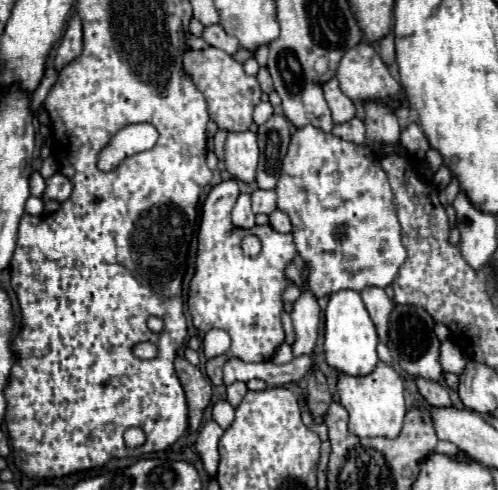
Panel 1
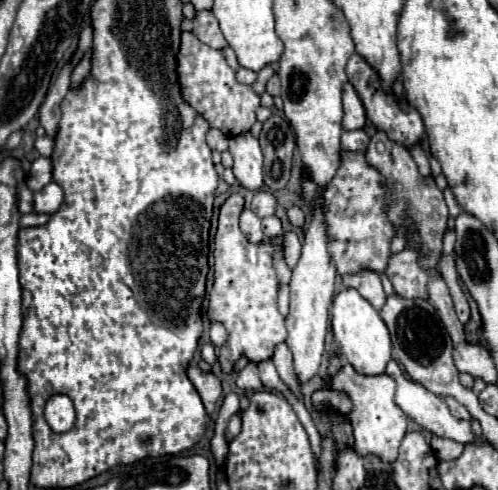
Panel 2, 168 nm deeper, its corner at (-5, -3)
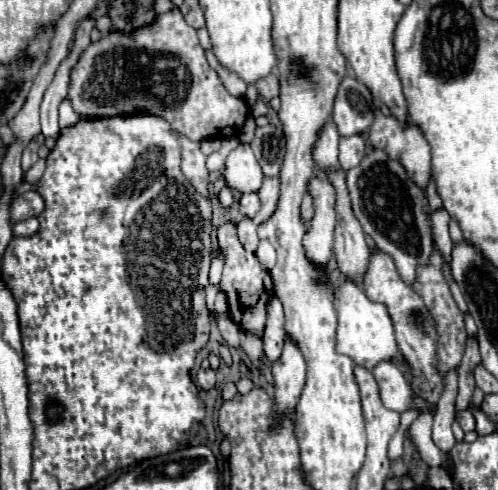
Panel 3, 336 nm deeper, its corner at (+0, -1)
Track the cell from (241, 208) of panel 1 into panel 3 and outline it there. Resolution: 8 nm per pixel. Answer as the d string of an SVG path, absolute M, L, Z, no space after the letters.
M242 218L238 222L238 238L242 242L242 246L250 252L254 252L258 248L258 226L252 222L252 218Z

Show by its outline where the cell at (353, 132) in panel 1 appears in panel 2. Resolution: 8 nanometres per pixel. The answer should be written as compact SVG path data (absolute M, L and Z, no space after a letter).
M351 130L351 132L343 132L341 136L341 144L345 152L367 152L367 144L369 144L369 136L363 130Z

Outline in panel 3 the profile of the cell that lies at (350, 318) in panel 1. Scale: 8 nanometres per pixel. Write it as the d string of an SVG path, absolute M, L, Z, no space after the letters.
M346 280L336 288L336 312L338 312L338 340L336 350L348 358L354 360L354 364L364 366L372 370L382 360L392 360L398 352L394 332L392 332L392 320L388 310L382 304L370 302L362 288L358 288L354 282Z

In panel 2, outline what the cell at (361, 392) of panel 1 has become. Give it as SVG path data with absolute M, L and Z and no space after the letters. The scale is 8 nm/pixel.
M345 362L339 374L331 378L331 386L337 390L343 390L349 394L353 400L353 412L349 414L351 424L353 424L353 434L355 434L355 452L359 456L375 454L385 462L397 460L397 450L399 444L407 432L407 416L403 410L393 402L395 396L395 380L387 374L379 376L363 376L355 372L355 368Z

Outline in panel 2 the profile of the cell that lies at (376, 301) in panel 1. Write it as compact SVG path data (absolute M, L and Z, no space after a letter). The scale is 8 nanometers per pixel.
M361 270L361 272L355 272L355 274L345 274L345 276L341 276L341 280L343 280L345 286L355 288L365 300L369 300L373 308L381 310L381 306L385 304L387 296L385 296L381 280L375 272Z

